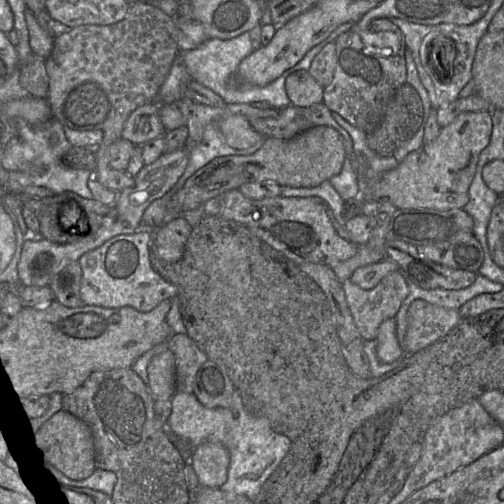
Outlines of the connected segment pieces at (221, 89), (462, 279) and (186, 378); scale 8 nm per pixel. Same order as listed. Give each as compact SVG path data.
M346 23L339 26L325 40L312 47L295 66L286 70L276 80L261 87L251 85L238 86L233 80L233 76L236 74L240 62L254 51L248 32L244 32L231 39L208 38L197 48L179 53L190 78L219 95L225 103L268 103L273 108L280 110L290 105L290 100L285 90L287 77L300 70L308 71L314 57L324 48L324 46L328 43L335 42L340 34L351 30L354 24L355 23Z
M386 241L386 258L396 263L401 272L407 273L410 280L423 289L447 289L459 290L472 285L477 273L466 270L452 269L441 264L437 264L419 254L416 247L403 241Z
M185 333L172 335L168 349L175 356L175 386L177 392L193 393L193 385L200 367L208 360L205 352Z

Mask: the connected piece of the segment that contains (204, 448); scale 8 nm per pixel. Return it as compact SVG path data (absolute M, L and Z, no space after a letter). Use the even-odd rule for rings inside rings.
M205 442L192 450L190 464L200 486L219 488L228 478L230 454L220 443Z

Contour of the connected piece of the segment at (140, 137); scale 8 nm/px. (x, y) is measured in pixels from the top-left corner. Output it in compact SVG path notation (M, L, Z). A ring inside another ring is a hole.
M147 103L138 107L128 118L122 138L133 145L142 146L148 141L164 136L166 130L160 120L159 105Z

